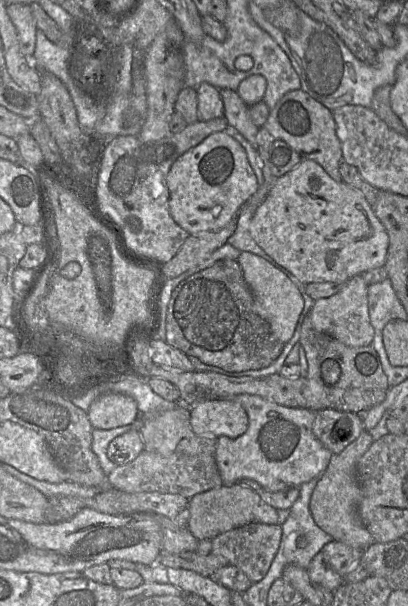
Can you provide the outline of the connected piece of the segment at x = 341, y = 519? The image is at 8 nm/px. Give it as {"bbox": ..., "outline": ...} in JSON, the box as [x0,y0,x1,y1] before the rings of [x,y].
{"bbox":[310,430,376,549],"outline":[[[367,430],[338,454],[333,454],[328,467],[320,476],[310,500],[310,512],[316,525],[329,534],[333,540],[353,548],[367,549],[376,543],[362,524],[358,515],[361,488],[356,476],[356,464],[368,450],[374,439]]]}

